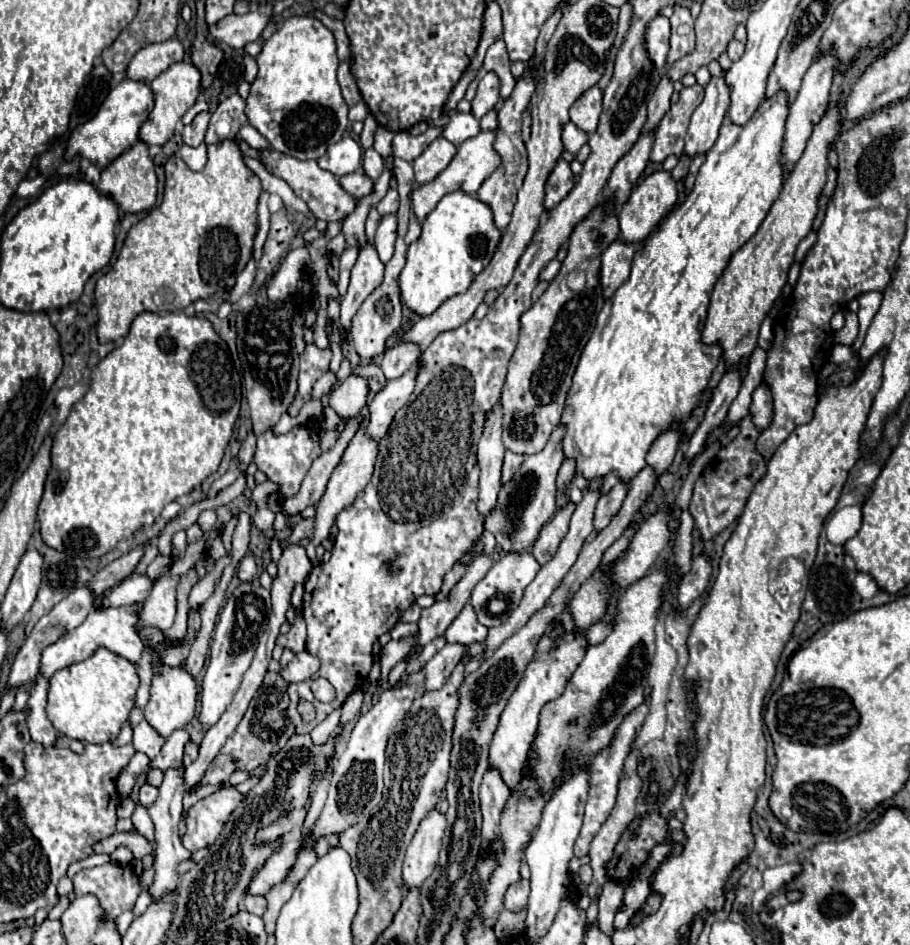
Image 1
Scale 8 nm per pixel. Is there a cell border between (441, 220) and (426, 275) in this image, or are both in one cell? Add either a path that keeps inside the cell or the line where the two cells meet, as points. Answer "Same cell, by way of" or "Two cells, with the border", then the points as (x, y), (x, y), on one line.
Same cell, by way of (431, 266)

